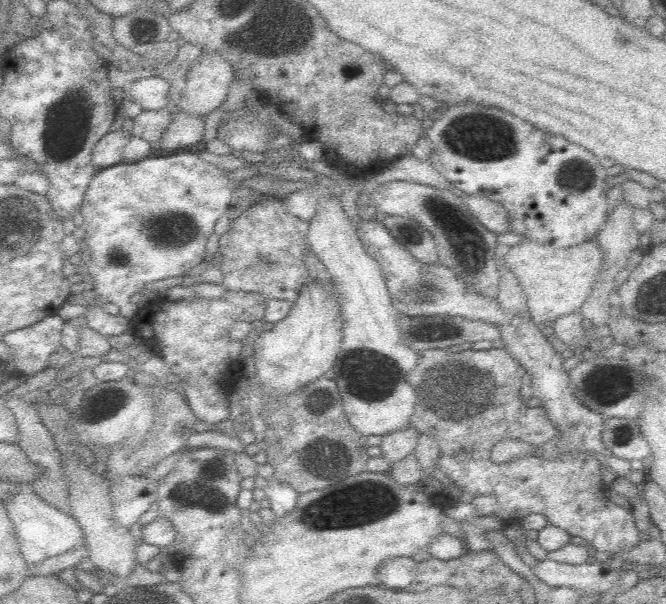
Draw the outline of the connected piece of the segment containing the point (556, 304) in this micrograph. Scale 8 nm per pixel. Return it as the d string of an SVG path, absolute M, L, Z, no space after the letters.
M522 237L516 246L512 246L508 253L502 255L502 263L506 263L527 294L529 317L539 326L552 324L560 316L570 314L584 304L600 275L602 260L602 249L594 239L568 248L556 248L552 244L540 244L531 238Z

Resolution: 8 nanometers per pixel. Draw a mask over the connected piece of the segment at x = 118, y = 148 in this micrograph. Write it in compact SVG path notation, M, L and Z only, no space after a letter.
M128 130L108 132L95 146L91 154L92 165L98 170L106 169L121 163L126 144L132 139Z

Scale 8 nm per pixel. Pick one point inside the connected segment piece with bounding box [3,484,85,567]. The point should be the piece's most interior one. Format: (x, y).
(41, 531)

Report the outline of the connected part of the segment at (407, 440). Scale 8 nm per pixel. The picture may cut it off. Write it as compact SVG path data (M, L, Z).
M410 424L382 436L379 444L381 455L388 462L398 462L412 453L420 440L420 433Z

